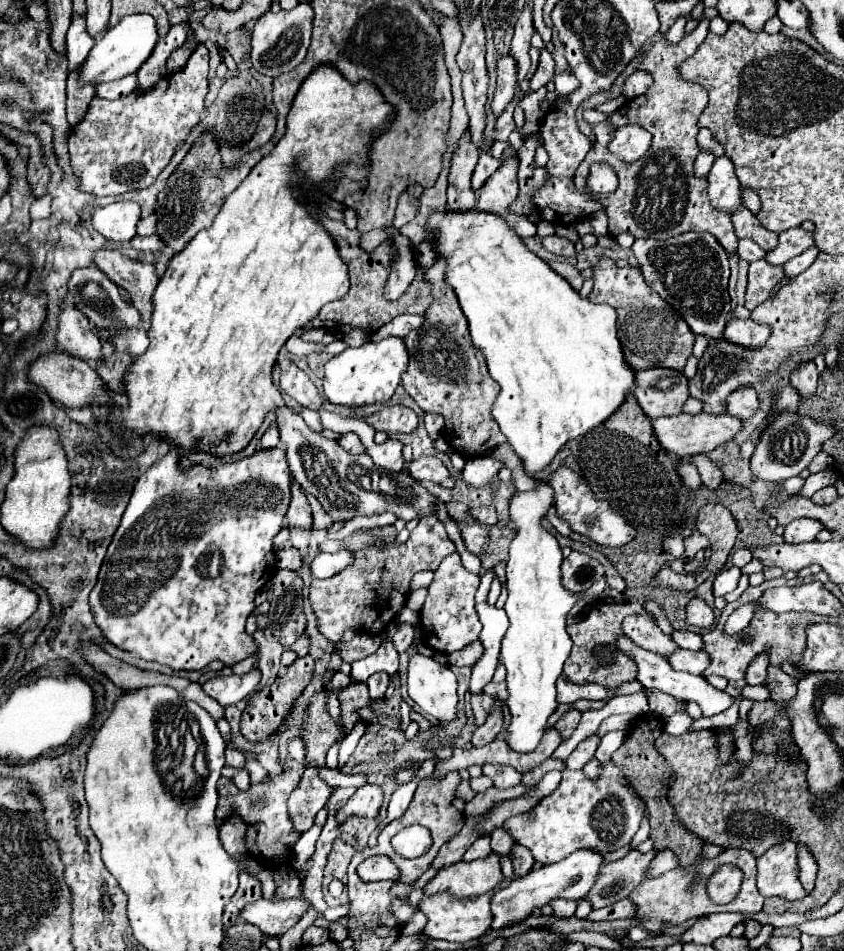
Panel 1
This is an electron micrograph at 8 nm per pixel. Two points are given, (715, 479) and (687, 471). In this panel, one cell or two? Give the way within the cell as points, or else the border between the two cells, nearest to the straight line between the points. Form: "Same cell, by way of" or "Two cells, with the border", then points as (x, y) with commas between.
Two cells, with the border (687, 459), (690, 463), (693, 463), (696, 466), (696, 469), (699, 471), (703, 478), (703, 484)

